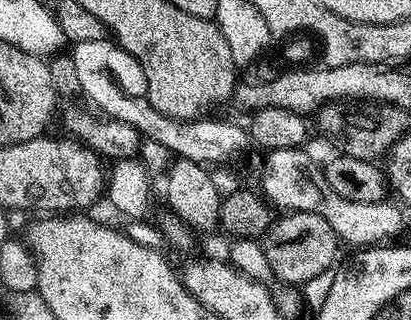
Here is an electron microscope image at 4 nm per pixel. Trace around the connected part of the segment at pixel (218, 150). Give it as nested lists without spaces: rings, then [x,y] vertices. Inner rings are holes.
[[[112,39],[76,42],[72,45],[71,55],[80,78],[82,95],[86,95],[98,111],[106,117],[134,126],[145,138],[151,138],[165,146],[172,155],[213,166],[218,162],[233,162],[233,159],[250,148],[251,135],[244,125],[213,120],[214,118],[177,121],[157,112],[143,100],[147,96],[148,80],[145,79],[140,62]]]

